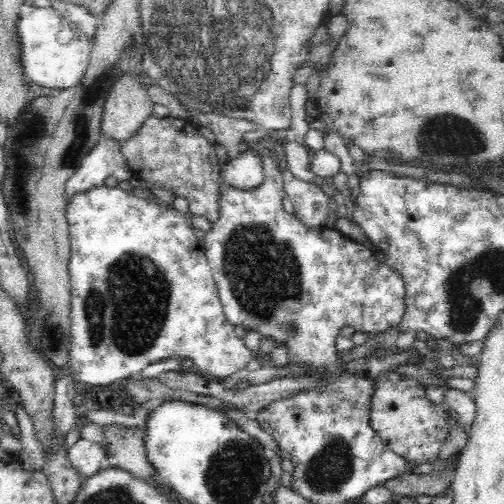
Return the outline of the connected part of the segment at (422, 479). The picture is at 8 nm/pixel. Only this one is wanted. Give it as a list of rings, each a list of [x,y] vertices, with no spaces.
[[[456,452],[447,458],[446,466],[440,474],[432,471],[429,474],[415,474],[406,472],[400,476],[391,478],[385,484],[389,486],[395,494],[409,494],[410,496],[420,496],[426,494],[440,496],[447,488],[451,488],[450,478],[455,474],[459,453]]]

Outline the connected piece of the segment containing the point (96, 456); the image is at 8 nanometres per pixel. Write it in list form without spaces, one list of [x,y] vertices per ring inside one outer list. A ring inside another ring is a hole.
[[[80,437],[68,452],[70,462],[79,470],[80,476],[92,476],[104,467],[104,449],[96,442]]]

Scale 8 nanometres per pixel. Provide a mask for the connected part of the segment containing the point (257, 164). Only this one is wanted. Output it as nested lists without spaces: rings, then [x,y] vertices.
[[[258,149],[246,151],[229,162],[224,182],[230,189],[242,193],[258,190],[265,182],[262,152]]]

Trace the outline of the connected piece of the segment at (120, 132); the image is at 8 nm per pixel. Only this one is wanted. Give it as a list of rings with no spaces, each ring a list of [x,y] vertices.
[[[122,77],[103,110],[102,136],[124,146],[139,137],[139,128],[151,116],[153,102],[140,80]]]

